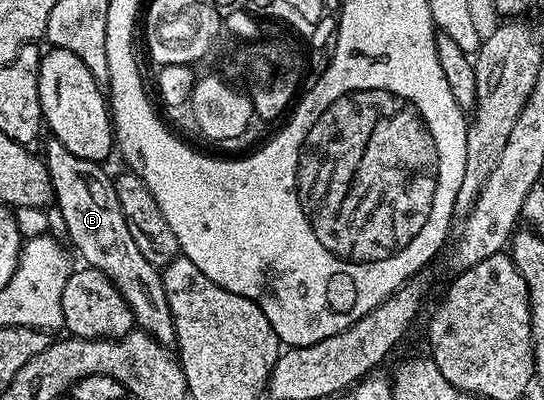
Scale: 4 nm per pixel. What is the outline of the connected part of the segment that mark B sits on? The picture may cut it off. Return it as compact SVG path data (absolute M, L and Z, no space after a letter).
M50 139L48 143L43 159L51 178L56 211L60 212L65 223L68 243L77 247L78 254L85 259L82 261L88 267L107 274L127 302L140 331L149 333L163 345L176 345L175 322L171 318L171 306L167 306L167 294L163 294L161 272L143 258L131 238L116 198L114 177L108 176L98 161L71 154L71 150L58 140Z

